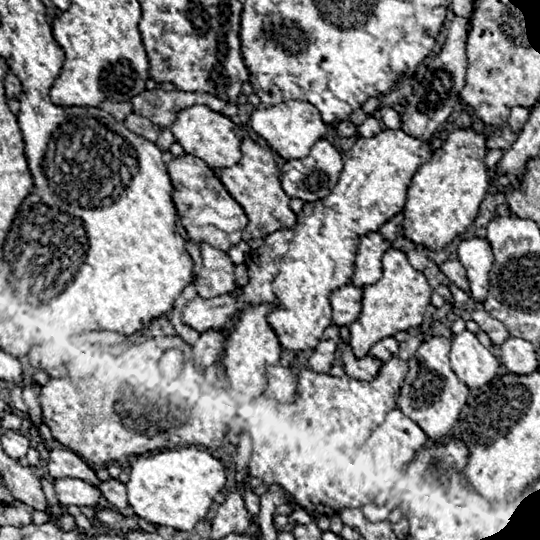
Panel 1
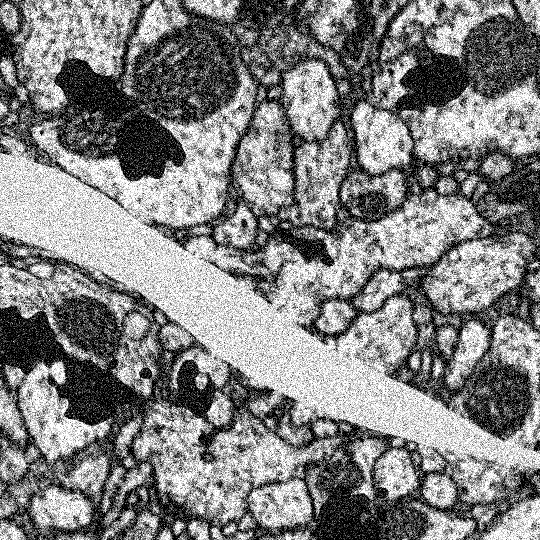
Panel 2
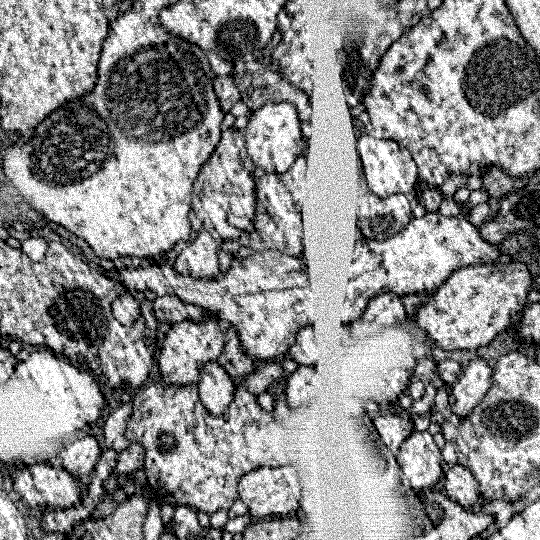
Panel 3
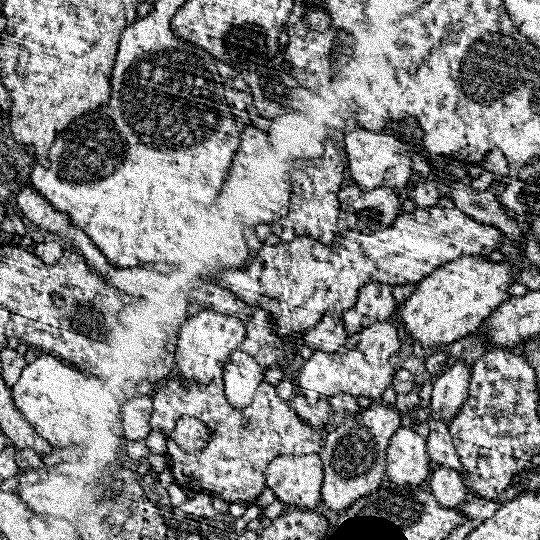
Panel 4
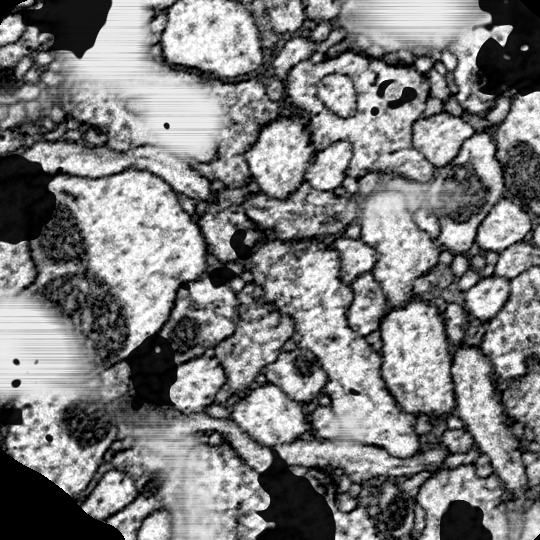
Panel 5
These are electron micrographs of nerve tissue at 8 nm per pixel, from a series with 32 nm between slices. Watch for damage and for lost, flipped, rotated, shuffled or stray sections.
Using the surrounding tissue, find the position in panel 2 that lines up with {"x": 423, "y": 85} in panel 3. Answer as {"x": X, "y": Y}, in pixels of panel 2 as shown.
{"x": 426, "y": 56}

